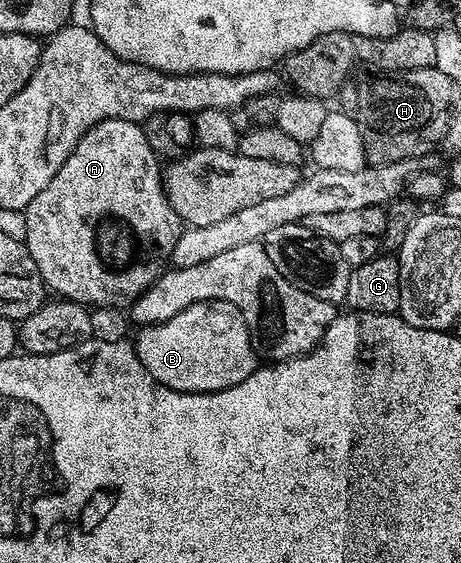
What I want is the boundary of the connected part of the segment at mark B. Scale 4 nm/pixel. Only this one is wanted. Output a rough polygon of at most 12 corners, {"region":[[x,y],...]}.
{"region":[[202,300],[140,327],[169,390],[220,392],[257,367],[241,314]]}

